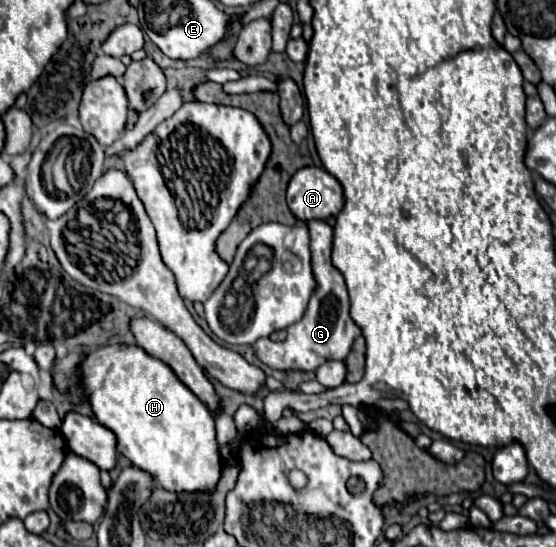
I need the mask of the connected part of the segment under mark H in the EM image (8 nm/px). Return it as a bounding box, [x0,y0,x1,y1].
[83,344,223,492]

